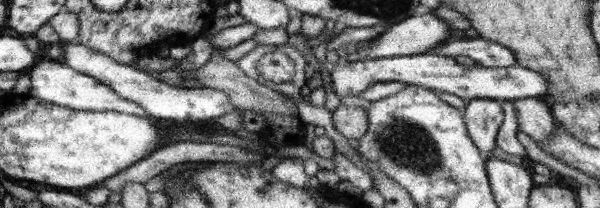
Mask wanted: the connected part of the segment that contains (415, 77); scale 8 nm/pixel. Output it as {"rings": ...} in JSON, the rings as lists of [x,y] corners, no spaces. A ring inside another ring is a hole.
{"rings":[[[432,54],[406,55],[402,57],[382,57],[368,61],[354,61],[346,63],[339,59],[330,74],[334,92],[340,97],[356,95],[371,87],[375,83],[398,81],[422,88],[429,88],[433,92],[447,92],[464,100],[489,98],[498,101],[524,100],[529,98],[546,99],[549,89],[548,80],[544,75],[522,66],[514,67],[484,67],[474,65],[470,68],[458,64],[453,57]]]}

